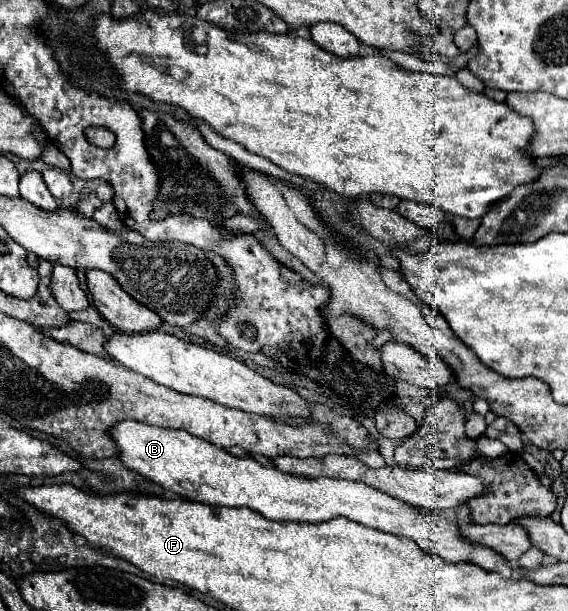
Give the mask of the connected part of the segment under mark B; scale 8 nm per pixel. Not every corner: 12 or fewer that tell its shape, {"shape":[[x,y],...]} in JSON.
{"shape":[[110,428],[120,462],[182,498],[280,522],[346,516],[446,562],[512,566],[372,486],[282,474],[184,430]]}

